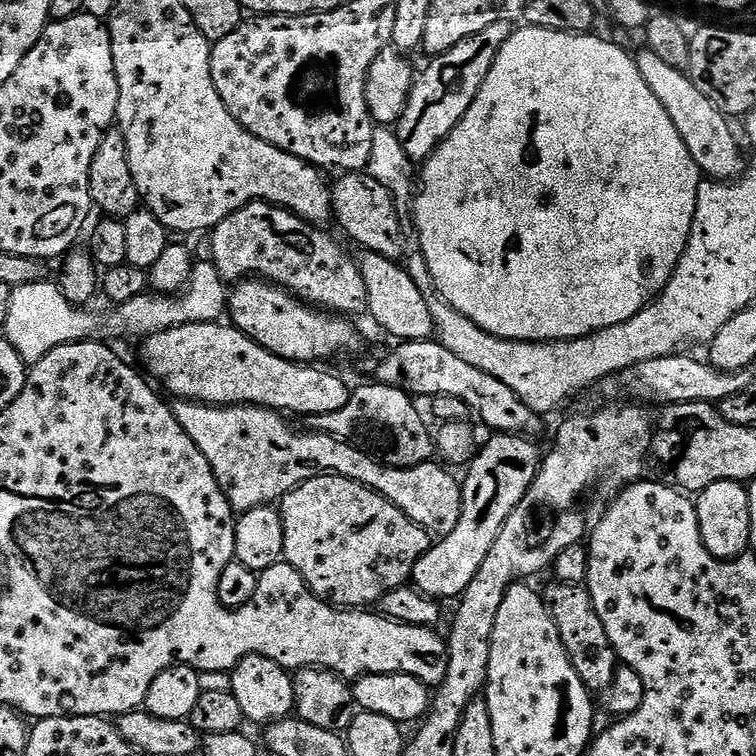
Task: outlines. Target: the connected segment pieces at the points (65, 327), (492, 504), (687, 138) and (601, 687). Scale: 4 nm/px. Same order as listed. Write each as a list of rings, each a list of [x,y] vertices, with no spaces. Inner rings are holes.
[[[196,260],[192,265],[192,277],[188,280],[188,286],[183,292],[175,294],[145,294],[138,298],[130,298],[130,302],[119,305],[109,316],[95,316],[88,312],[87,307],[77,306],[66,302],[62,290],[55,283],[41,282],[38,284],[19,284],[12,290],[10,298],[10,314],[6,314],[6,322],[2,326],[3,335],[7,336],[10,346],[18,350],[20,357],[24,359],[25,365],[36,364],[50,350],[54,350],[63,344],[73,344],[83,340],[100,340],[108,338],[104,336],[140,336],[147,338],[154,334],[160,334],[162,330],[170,330],[174,326],[186,326],[198,322],[210,322],[215,324],[225,319],[228,311],[228,298],[230,295],[229,281],[218,270],[218,266],[212,261]]]
[[[496,434],[488,445],[481,447],[467,465],[468,477],[462,480],[462,514],[458,526],[443,538],[437,539],[428,552],[412,571],[411,583],[425,596],[431,596],[437,602],[455,601],[470,586],[478,566],[486,562],[486,554],[498,542],[506,518],[522,502],[526,490],[532,485],[532,479],[542,463],[542,452],[535,448],[527,436]]]
[[[647,50],[635,53],[634,59],[646,86],[650,86],[654,98],[658,98],[666,114],[670,114],[674,130],[678,130],[682,142],[686,142],[686,150],[690,150],[690,158],[694,158],[701,173],[717,182],[731,182],[743,176],[746,163],[744,164],[744,156],[740,153],[740,144],[728,125],[731,124],[729,117],[725,116],[722,110],[718,110],[718,106],[714,106],[714,102],[710,102],[710,98],[706,98],[706,94],[702,94],[698,86],[694,86],[687,71],[662,62],[658,54]]]
[[[552,582],[548,589],[543,589],[544,603],[548,605],[548,613],[558,626],[558,634],[562,638],[562,646],[566,646],[566,654],[578,670],[582,682],[593,694],[607,693],[614,682],[618,667],[618,657],[610,638],[606,634],[606,626],[602,626],[602,618],[594,610],[594,602],[590,598],[587,587],[578,584],[562,584]]]

